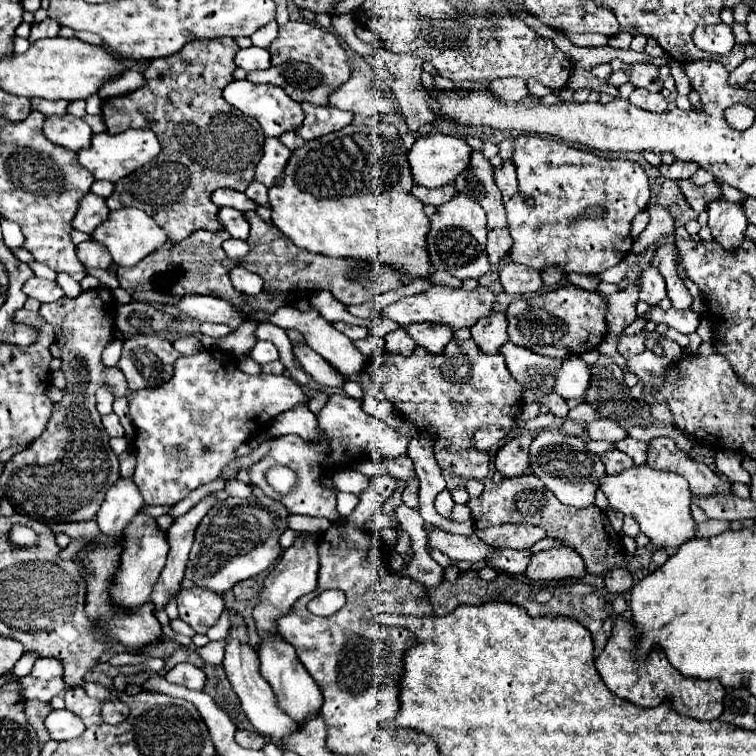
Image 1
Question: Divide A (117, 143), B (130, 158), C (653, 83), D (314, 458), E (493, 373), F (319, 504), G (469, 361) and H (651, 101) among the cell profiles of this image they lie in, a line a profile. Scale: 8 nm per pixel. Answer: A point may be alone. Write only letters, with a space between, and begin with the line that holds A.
A B
C
D F
E G
H

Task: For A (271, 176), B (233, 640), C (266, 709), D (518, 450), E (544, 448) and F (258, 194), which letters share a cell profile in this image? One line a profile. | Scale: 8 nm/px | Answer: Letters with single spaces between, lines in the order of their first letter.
A
B C
D
E
F

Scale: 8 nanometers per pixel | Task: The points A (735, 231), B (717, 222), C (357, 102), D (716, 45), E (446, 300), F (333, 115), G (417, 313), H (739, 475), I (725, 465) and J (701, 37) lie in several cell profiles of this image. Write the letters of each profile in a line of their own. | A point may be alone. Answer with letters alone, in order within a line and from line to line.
A B
C
D J
E G
F
H I

